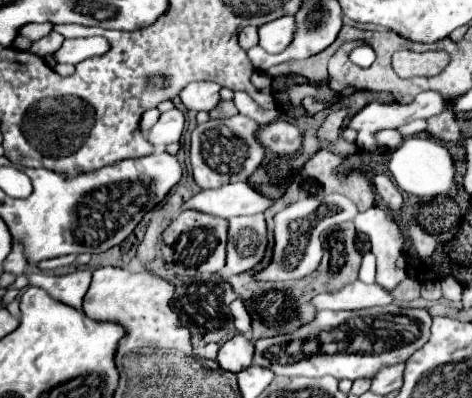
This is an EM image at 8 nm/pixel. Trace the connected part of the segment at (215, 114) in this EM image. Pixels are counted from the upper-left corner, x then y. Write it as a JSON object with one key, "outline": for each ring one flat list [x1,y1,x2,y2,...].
{"outline":[[220,101,212,111,210,111,210,117,212,119,222,119,222,117,232,117,232,115,236,115,238,113,238,109,236,109,236,105,232,103,232,101]]}

